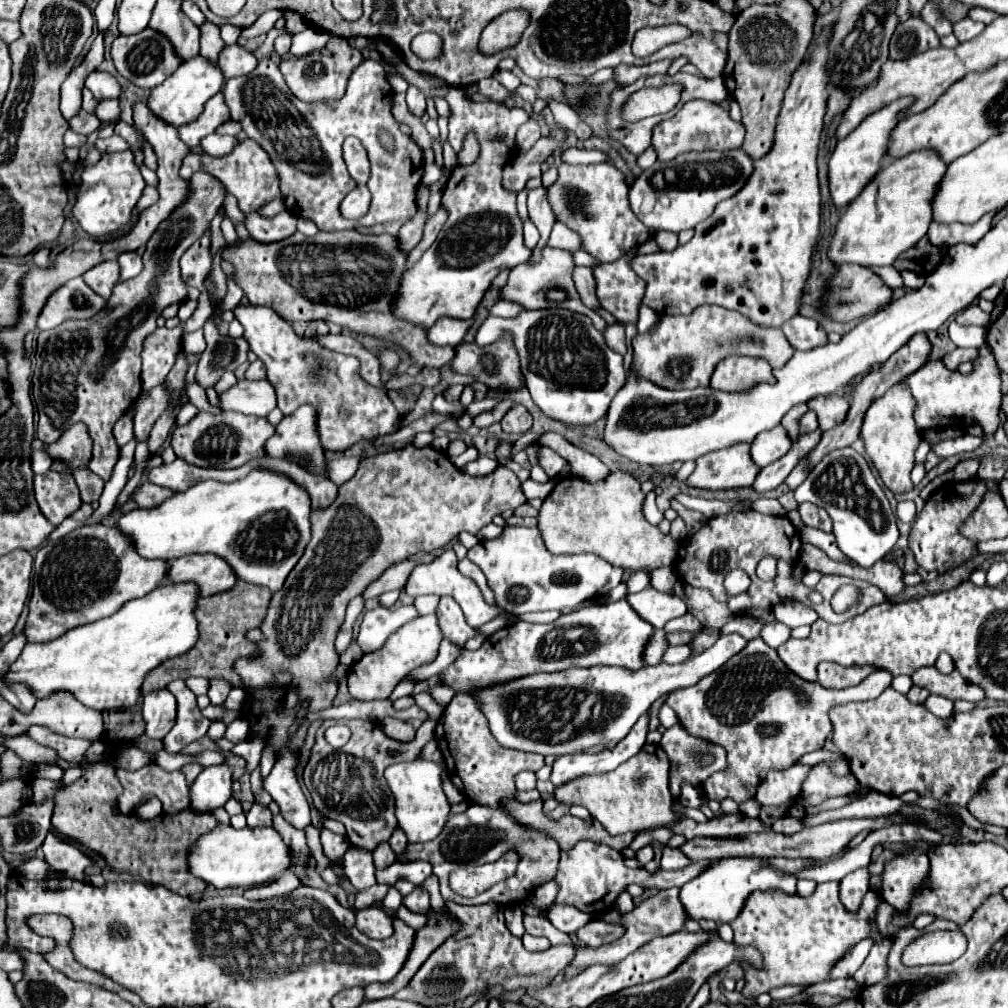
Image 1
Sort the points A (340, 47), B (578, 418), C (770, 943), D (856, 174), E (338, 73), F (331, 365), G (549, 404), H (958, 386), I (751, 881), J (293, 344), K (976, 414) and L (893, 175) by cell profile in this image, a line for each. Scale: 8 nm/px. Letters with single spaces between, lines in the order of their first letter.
A E
B G
C
D
F J
H K
I
L

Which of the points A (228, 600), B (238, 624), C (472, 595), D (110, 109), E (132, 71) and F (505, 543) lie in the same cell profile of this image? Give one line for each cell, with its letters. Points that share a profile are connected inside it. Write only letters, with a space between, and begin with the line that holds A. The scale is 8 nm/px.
A B
C
D
E
F

